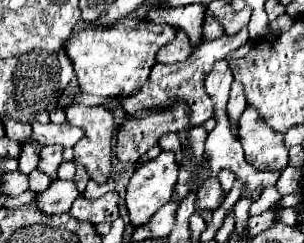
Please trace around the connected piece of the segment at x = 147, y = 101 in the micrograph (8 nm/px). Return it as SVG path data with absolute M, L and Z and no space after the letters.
M244 27L238 35L228 37L224 35L222 39L214 39L210 43L202 43L200 47L194 49L194 53L190 55L190 59L182 61L182 63L174 63L174 65L160 65L156 63L154 69L150 71L150 79L140 87L140 91L136 91L134 95L120 99L120 107L128 113L134 115L146 107L166 107L166 103L178 101L178 99L186 99L186 103L190 103L190 123L202 125L204 121L208 121L214 113L214 103L208 97L206 89L204 89L204 79L210 73L210 69L214 67L214 63L218 59L224 59L228 53L232 53L234 49L242 47L248 43L248 29Z

